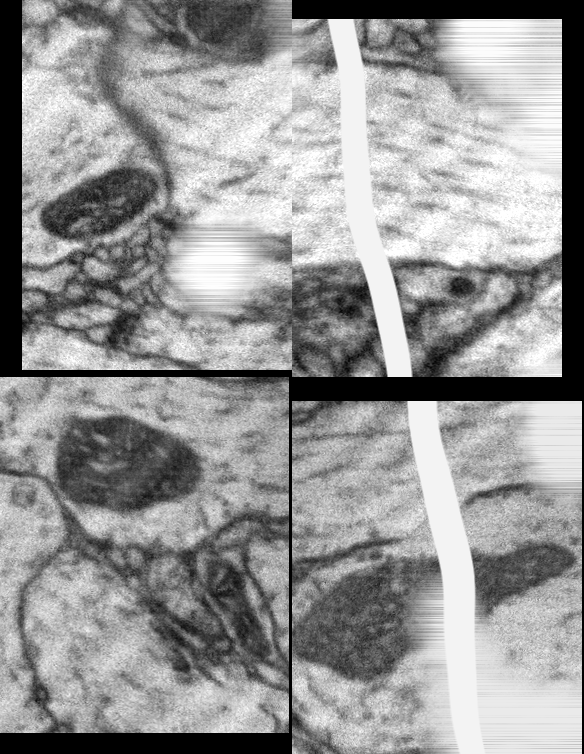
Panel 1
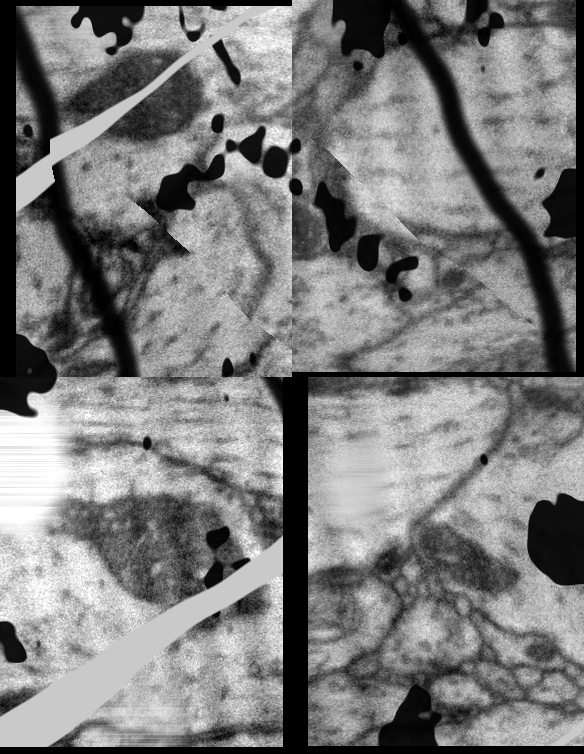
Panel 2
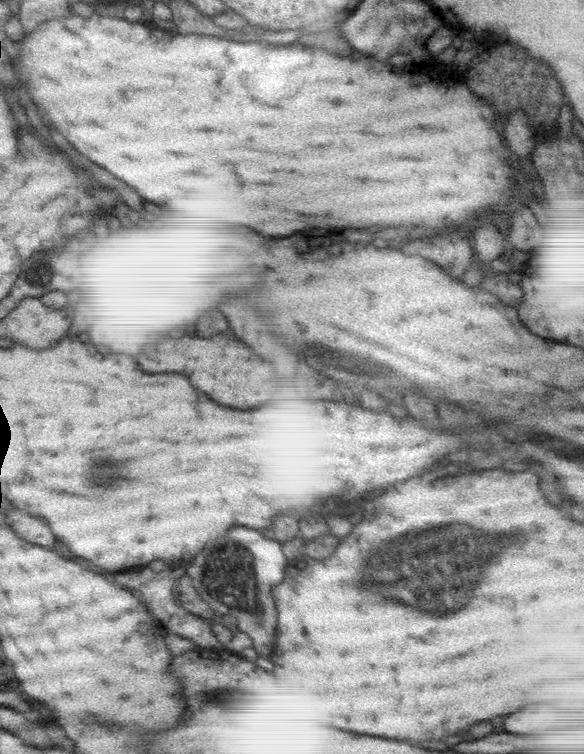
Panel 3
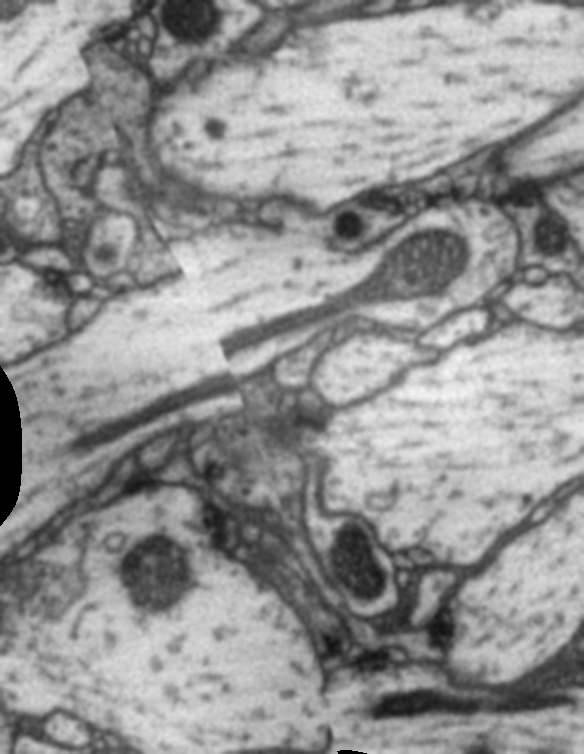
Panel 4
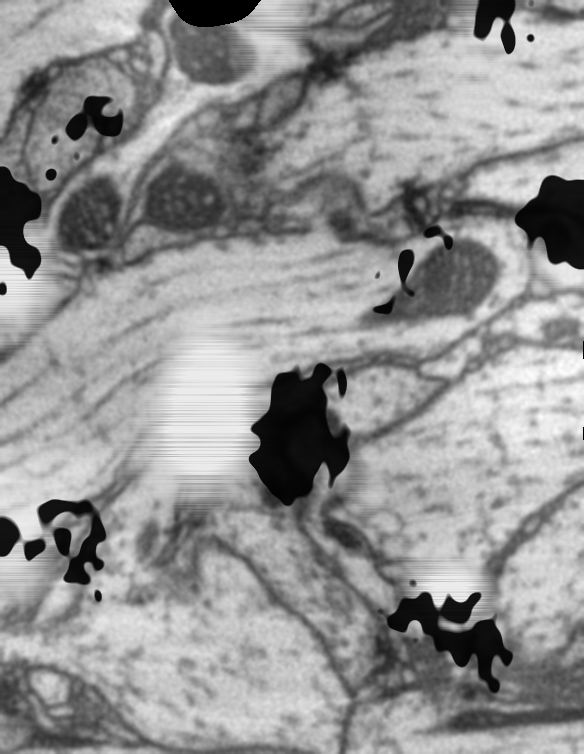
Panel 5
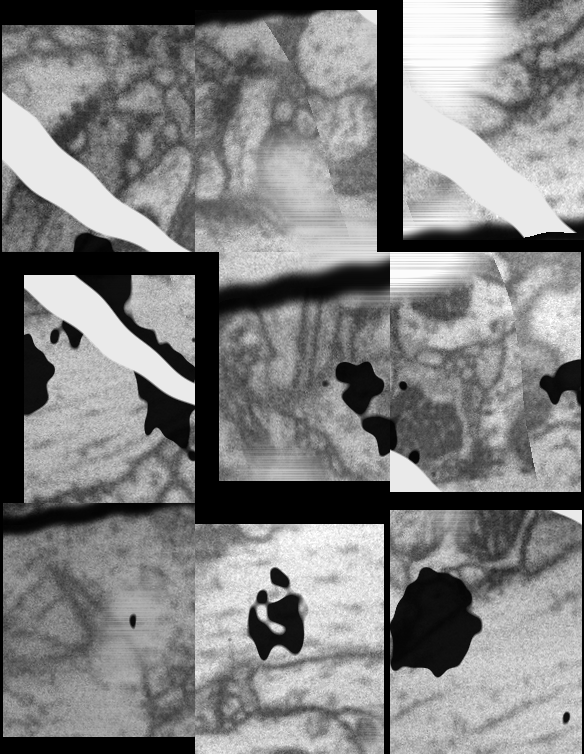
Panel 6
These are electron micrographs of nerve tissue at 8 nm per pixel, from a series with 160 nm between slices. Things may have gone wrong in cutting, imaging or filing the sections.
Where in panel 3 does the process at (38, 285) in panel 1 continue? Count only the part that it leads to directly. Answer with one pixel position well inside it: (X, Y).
(46, 273)

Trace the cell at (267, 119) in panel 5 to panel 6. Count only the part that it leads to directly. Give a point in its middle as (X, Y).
(487, 365)

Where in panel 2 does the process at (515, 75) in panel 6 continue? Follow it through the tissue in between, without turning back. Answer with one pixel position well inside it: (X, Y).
(456, 693)

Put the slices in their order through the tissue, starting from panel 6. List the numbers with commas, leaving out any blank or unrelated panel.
6, 5, 4, 3, 2, 1

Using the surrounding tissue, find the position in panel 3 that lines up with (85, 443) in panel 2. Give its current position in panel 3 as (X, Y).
(512, 462)

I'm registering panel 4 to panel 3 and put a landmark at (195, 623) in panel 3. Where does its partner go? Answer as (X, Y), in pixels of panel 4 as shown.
(392, 625)

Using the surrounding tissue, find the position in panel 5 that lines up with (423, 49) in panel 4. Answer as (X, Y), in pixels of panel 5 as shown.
(439, 67)

